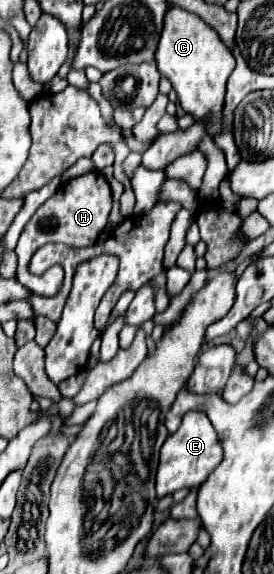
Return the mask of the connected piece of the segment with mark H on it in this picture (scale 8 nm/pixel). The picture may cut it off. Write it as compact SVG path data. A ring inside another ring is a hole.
M91 171L86 175L80 175L66 185L62 185L46 203L38 207L38 211L32 215L32 219L24 225L24 231L20 233L18 245L16 245L16 255L18 255L18 273L16 279L30 289L32 293L44 295L44 297L54 297L64 283L64 269L62 265L50 267L42 277L30 275L28 273L28 261L32 253L54 241L54 243L64 243L70 247L88 247L94 245L102 229L106 227L106 221L112 208L113 197L110 185L103 173L100 171Z

